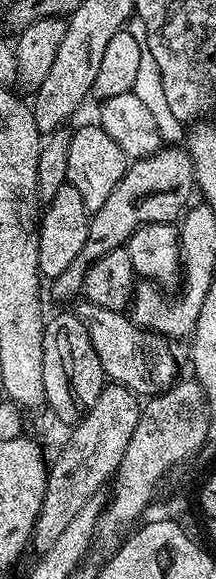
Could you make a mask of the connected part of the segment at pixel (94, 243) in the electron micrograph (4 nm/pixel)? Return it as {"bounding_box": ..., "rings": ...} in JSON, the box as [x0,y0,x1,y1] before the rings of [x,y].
{"bounding_box":[52,147,195,297],"rings":[[[162,147],[158,153],[150,157],[136,158],[126,168],[123,179],[107,195],[107,203],[99,207],[89,218],[89,230],[87,231],[87,243],[83,243],[83,251],[63,271],[63,275],[52,278],[53,293],[57,297],[73,297],[82,292],[85,283],[85,272],[89,270],[89,264],[107,251],[115,251],[122,248],[128,242],[129,236],[140,225],[155,223],[173,223],[186,212],[190,204],[189,196],[195,193],[195,174],[193,172],[193,160],[188,152],[181,147]]]}

